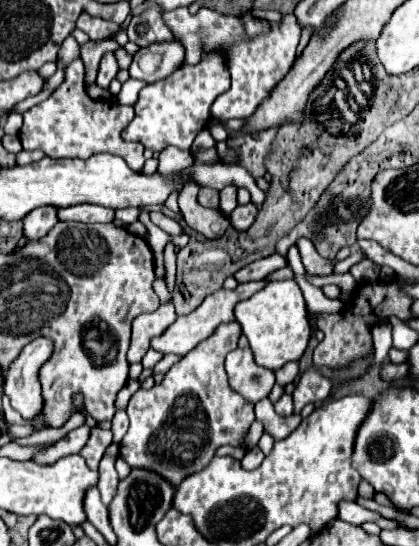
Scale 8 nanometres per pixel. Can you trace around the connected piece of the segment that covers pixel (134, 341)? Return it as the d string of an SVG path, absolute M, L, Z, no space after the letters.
M164 302L160 304L158 310L150 314L140 314L136 320L133 320L128 362L130 364L140 362L150 348L150 338L160 336L174 320L176 320L176 312L174 312L172 302Z

